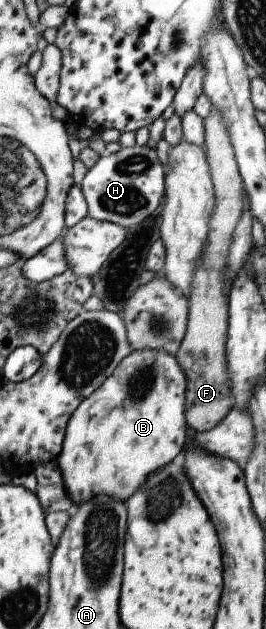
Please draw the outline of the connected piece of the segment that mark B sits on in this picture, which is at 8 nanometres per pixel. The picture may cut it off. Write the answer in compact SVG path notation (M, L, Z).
M142 349L131 351L130 354L127 354L119 362L119 365L114 368L112 374L107 376L106 380L92 394L89 394L80 401L80 404L74 409L74 412L72 412L66 423L61 449L56 458L57 467L62 477L64 492L71 500L72 508L85 503L95 495L105 495L106 497L113 498L115 501L126 502L127 498L130 498L144 484L144 480L146 480L148 474L152 474L158 468L161 469L163 466L166 466L176 458L177 454L180 454L180 451L184 450L188 427L184 418L183 400L185 388L185 376L182 369L178 366L175 357L166 354L164 351Z

